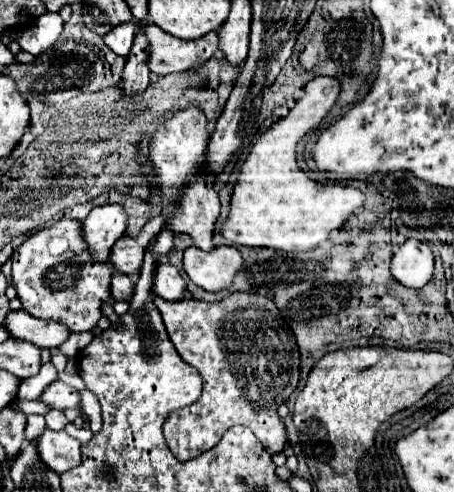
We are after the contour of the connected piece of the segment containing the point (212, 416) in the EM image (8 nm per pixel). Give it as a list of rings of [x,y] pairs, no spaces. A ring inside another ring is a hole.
[[[233,293],[225,297],[223,301],[207,303],[197,299],[181,299],[181,301],[167,301],[155,297],[155,307],[159,309],[167,335],[173,341],[177,353],[183,361],[193,365],[201,379],[203,379],[203,393],[201,397],[187,407],[181,407],[177,411],[171,411],[169,417],[163,423],[163,435],[167,441],[167,447],[179,461],[189,461],[191,457],[197,457],[211,447],[215,447],[223,433],[233,425],[245,425],[249,427],[255,437],[271,451],[271,455],[281,453],[287,443],[287,433],[283,427],[283,421],[277,415],[277,407],[289,399],[289,395],[295,391],[299,381],[299,349],[295,343],[295,335],[291,327],[281,319],[279,309],[275,303],[261,295],[249,295],[249,293]]]

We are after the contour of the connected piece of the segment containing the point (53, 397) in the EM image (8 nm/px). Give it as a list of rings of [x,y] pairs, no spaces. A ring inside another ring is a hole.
[[[53,381],[39,397],[47,407],[51,409],[67,409],[67,407],[79,407],[79,393],[65,385],[63,381]]]

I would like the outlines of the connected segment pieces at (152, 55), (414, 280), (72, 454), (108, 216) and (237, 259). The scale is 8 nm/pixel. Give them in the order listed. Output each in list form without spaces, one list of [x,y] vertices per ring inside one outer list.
[[[153,23],[143,27],[149,41],[149,69],[157,75],[171,75],[179,71],[189,71],[191,67],[203,65],[217,53],[217,33],[211,31],[199,39],[183,41],[159,31]]]
[[[407,239],[393,253],[391,275],[409,289],[425,287],[433,275],[433,253],[429,245],[417,239]]]
[[[47,429],[39,439],[37,453],[47,469],[55,471],[57,475],[77,467],[81,463],[81,443],[67,435],[65,431],[51,431]]]
[[[121,205],[95,207],[81,221],[81,237],[85,239],[95,263],[107,261],[111,245],[125,233],[125,221],[127,215]]]
[[[187,247],[183,257],[183,269],[189,279],[205,291],[227,289],[235,273],[243,267],[241,255],[235,247],[215,247],[213,251],[201,251],[197,247]]]

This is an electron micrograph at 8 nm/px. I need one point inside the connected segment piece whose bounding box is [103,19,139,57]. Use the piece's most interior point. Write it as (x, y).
(119, 39)

